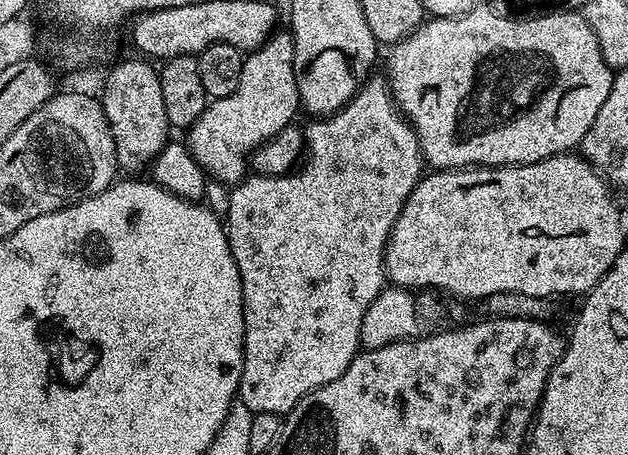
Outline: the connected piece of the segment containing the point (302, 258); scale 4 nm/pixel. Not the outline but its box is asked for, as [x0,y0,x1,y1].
[226,75,426,414]

